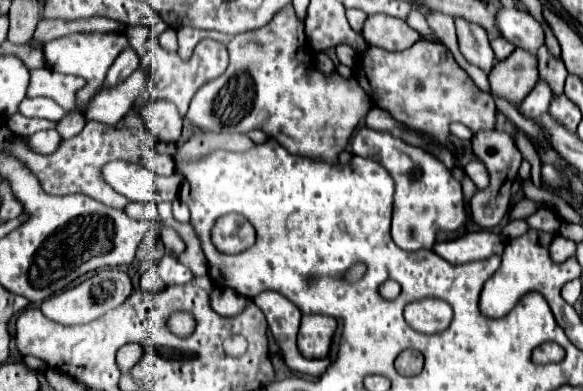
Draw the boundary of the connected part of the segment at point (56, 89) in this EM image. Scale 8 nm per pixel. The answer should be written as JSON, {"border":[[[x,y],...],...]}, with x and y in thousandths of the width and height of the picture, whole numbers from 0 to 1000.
{"border":[[[81,174],[51,182],[51,212],[46,238],[91,253],[111,284],[129,276],[129,240],[146,220],[146,205],[136,194],[115,194],[101,184],[84,184]]]}

